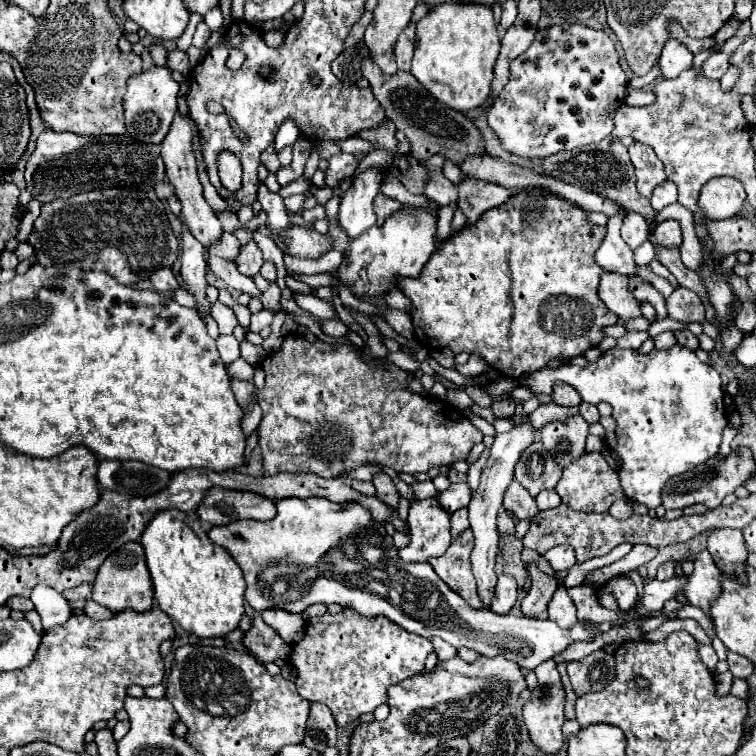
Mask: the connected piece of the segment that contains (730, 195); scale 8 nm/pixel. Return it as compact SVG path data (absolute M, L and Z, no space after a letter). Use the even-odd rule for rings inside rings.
M712 178L702 186L698 208L708 220L726 220L742 210L746 192L734 178Z

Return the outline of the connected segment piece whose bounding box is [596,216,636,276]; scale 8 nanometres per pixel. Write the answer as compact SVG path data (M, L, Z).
M622 216L610 218L610 226L606 228L606 238L596 250L596 262L608 272L626 276L636 272L636 264L632 258L632 250L620 238L620 228L622 228Z

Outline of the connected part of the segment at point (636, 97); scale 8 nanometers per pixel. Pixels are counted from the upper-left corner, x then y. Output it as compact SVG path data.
M628 90L628 96L626 96L626 102L636 106L652 104L652 100L656 100L656 94L652 94L650 90Z

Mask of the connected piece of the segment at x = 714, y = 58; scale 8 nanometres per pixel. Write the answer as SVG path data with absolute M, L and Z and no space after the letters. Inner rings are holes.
M726 52L712 54L702 66L702 72L708 80L720 80L726 70L728 70L728 54Z

